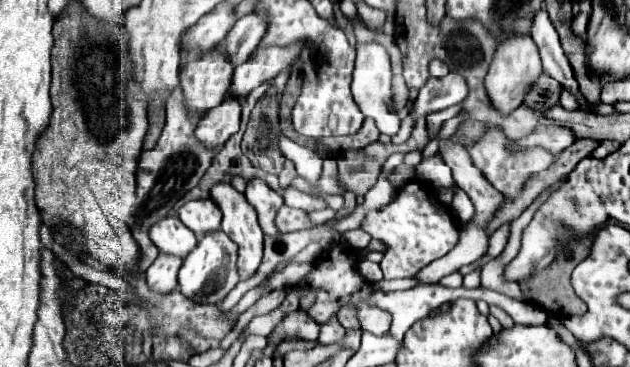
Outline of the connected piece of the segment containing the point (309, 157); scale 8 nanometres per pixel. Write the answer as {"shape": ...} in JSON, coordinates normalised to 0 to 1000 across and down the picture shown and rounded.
{"shape":[[[443,368],[443,406],[446,417],[468,444],[471,477],[478,477],[487,493],[503,493],[510,477],[510,428],[490,406],[490,401],[475,401],[452,368]]]}

